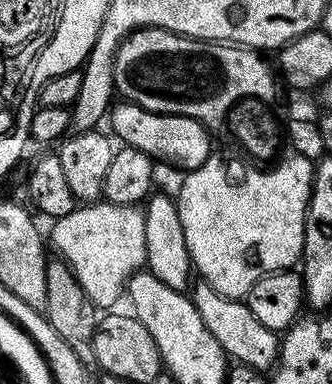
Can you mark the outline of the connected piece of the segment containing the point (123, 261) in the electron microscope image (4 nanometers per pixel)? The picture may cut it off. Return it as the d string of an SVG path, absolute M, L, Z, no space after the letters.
M91 201L76 206L73 213L54 220L49 243L56 247L58 258L71 267L81 289L96 309L111 309L125 295L127 282L146 264L145 217L138 206Z

